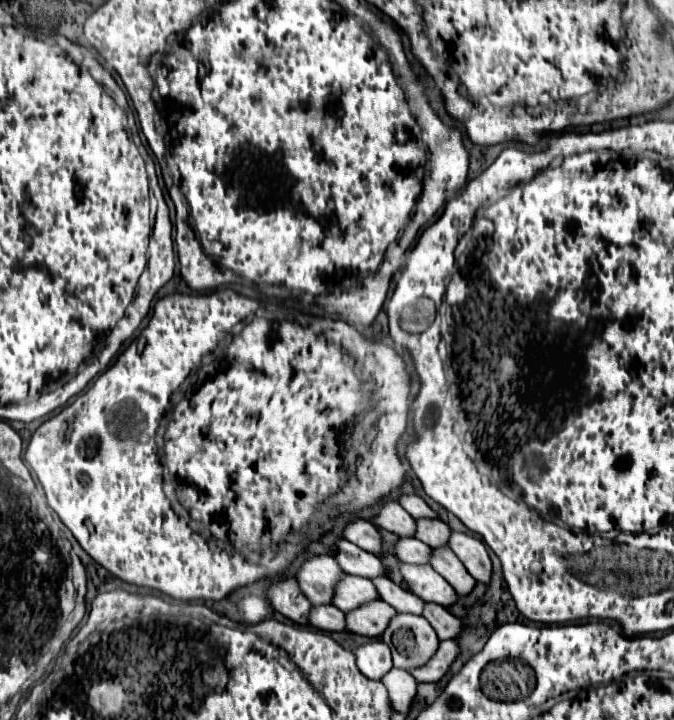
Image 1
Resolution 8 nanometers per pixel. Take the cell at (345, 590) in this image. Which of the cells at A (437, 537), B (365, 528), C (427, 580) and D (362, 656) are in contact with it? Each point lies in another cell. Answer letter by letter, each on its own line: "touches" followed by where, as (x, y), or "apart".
A: apart
B: apart
C: apart
D: apart

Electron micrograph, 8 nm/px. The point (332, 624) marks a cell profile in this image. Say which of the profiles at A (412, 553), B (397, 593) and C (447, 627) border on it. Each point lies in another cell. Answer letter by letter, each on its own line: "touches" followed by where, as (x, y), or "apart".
A: apart
B: apart
C: apart

